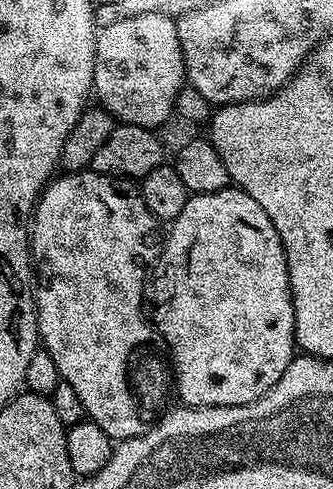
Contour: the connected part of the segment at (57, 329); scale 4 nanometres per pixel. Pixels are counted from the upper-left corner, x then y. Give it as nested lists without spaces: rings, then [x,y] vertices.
[[[65,172],[62,175],[62,178],[54,177],[42,191],[31,219],[31,258],[35,263],[37,332],[43,343],[43,349],[49,353],[51,360],[55,360],[55,368],[59,368],[61,381],[71,384],[79,400],[83,400],[88,421],[98,425],[112,440],[138,438],[141,435],[141,422],[137,419],[137,410],[133,410],[133,398],[129,398],[129,389],[125,387],[125,354],[129,354],[129,346],[133,346],[133,342],[141,342],[141,338],[145,338],[151,329],[150,323],[145,323],[145,318],[141,315],[141,297],[145,294],[145,265],[155,261],[156,258],[158,261],[163,254],[163,230],[142,200],[140,193],[128,194],[127,191],[120,190],[104,173]]]

